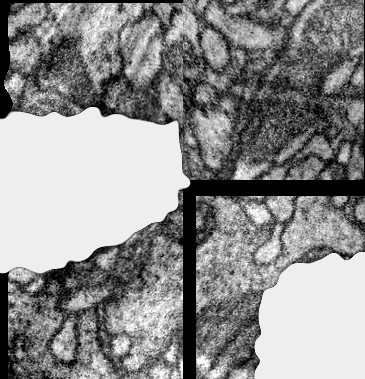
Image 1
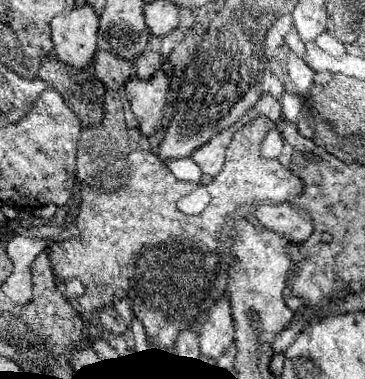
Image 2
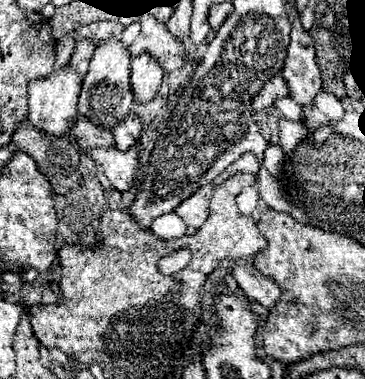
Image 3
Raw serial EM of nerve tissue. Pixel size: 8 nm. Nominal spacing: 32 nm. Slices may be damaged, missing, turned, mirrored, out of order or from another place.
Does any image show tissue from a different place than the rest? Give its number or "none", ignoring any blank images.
none

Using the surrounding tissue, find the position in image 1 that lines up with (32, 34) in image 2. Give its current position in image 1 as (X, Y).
(100, 58)

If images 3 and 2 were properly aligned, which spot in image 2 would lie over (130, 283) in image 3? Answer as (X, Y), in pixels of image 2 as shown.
(152, 217)

